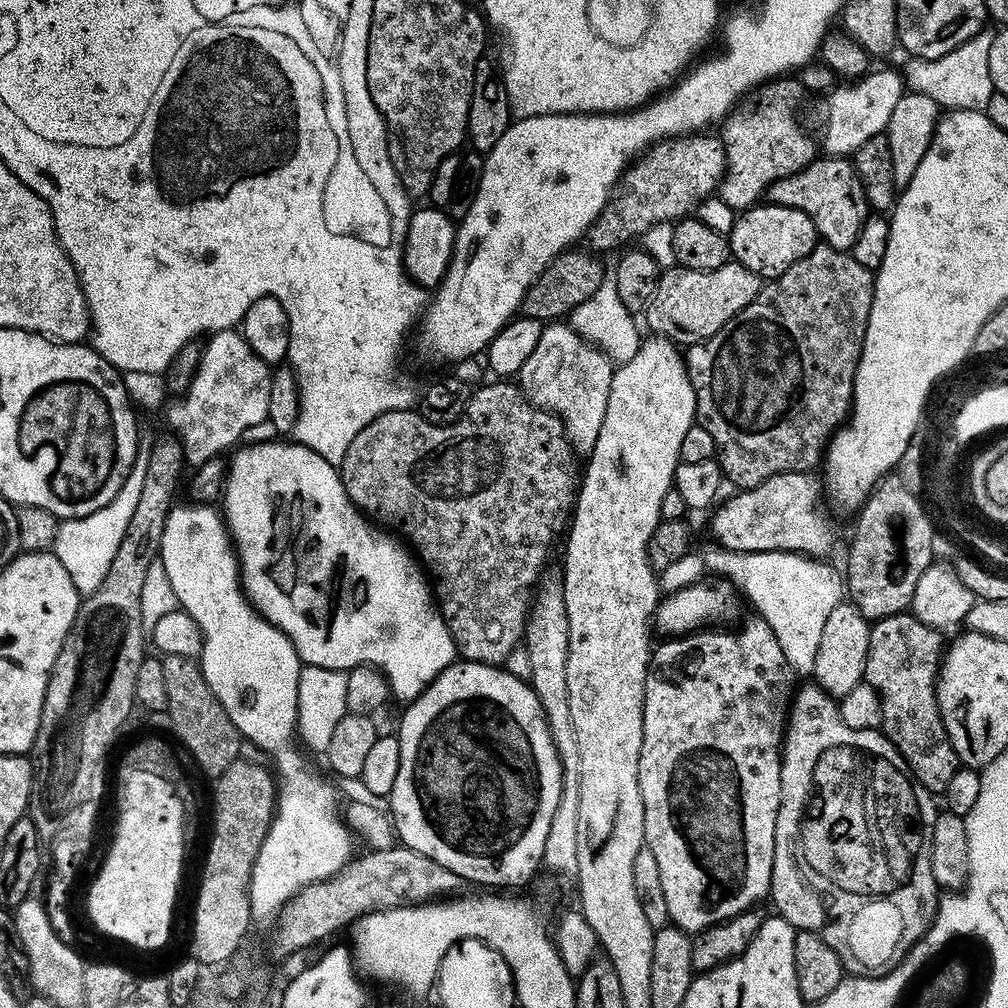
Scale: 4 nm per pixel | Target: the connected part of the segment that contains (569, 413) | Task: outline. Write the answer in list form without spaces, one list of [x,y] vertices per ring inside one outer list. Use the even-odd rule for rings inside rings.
[[[552,322],[541,327],[538,346],[530,353],[530,358],[522,366],[518,374],[518,387],[525,398],[535,408],[552,412],[564,424],[564,433],[572,444],[572,451],[577,457],[587,457],[594,450],[594,442],[598,442],[598,430],[602,430],[602,418],[606,418],[606,398],[610,398],[610,382],[614,365],[605,352],[595,344],[581,338],[571,323]]]

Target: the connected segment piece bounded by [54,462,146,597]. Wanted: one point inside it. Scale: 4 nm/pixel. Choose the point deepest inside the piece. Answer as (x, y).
(86, 546)

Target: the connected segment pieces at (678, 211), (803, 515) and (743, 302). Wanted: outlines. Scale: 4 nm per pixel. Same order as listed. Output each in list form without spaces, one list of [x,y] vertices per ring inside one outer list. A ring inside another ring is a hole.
[[[685,134],[662,140],[653,144],[639,158],[631,161],[624,169],[620,183],[616,185],[611,196],[608,197],[608,205],[598,214],[598,218],[588,227],[586,233],[587,247],[593,253],[615,253],[633,242],[639,241],[650,230],[650,226],[659,224],[672,224],[683,220],[689,214],[695,213],[697,206],[707,200],[720,187],[720,179],[724,177],[727,168],[724,143],[719,135],[704,136],[708,134]]]
[[[812,472],[774,474],[758,486],[727,497],[711,513],[713,541],[728,552],[799,552],[809,558],[827,557],[824,555],[836,544],[836,528],[820,509],[820,492],[822,496],[821,477]]]
[[[735,262],[705,272],[672,266],[661,271],[660,281],[642,313],[642,319],[648,323],[649,333],[671,340],[677,346],[699,344],[718,334],[738,310],[750,306],[761,287],[762,277]]]

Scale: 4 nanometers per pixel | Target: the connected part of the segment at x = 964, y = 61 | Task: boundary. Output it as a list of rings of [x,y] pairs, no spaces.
[[[985,28],[974,39],[968,39],[957,50],[943,55],[940,59],[907,59],[905,68],[902,68],[905,87],[911,92],[926,94],[933,98],[936,104],[948,110],[985,111],[995,92],[989,72],[990,49],[994,36],[993,29]]]

